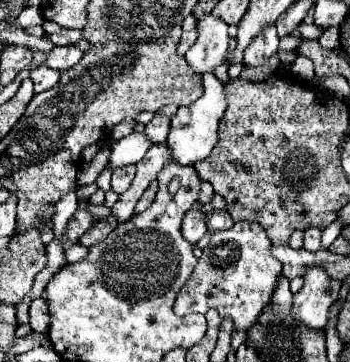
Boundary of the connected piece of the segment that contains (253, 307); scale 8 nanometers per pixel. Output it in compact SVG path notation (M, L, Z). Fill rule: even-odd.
M238 221L228 231L212 233L188 283L176 297L174 313L184 317L188 313L204 315L208 309L216 309L220 317L230 317L234 321L236 331L248 331L248 325L256 323L260 309L268 305L268 297L272 297L272 289L276 287L276 277L282 275L282 265L272 257L270 247L272 243L264 229L250 221Z

